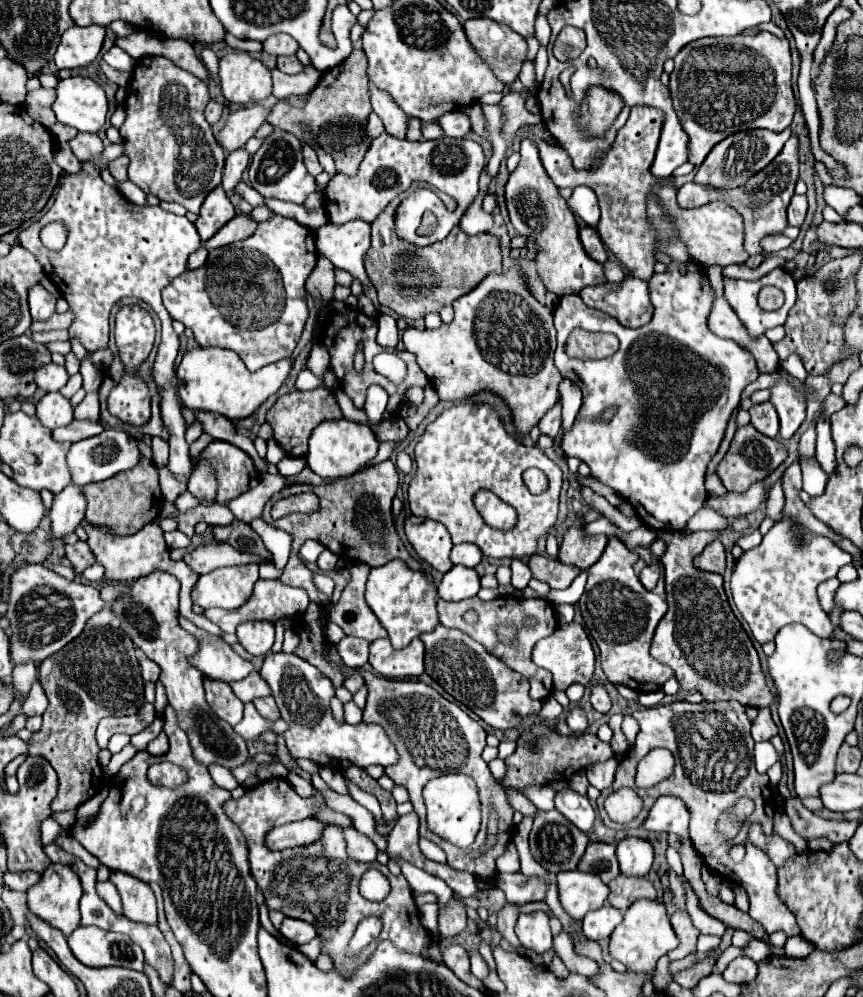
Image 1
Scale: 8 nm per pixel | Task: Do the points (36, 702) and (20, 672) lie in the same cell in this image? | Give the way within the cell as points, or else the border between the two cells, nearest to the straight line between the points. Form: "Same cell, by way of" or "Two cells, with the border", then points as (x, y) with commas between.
Two cells, with the border (25, 697), (28, 697), (28, 694), (30, 693), (30, 688), (32, 687), (32, 684), (34, 683), (34, 680), (36, 679), (38, 672)

